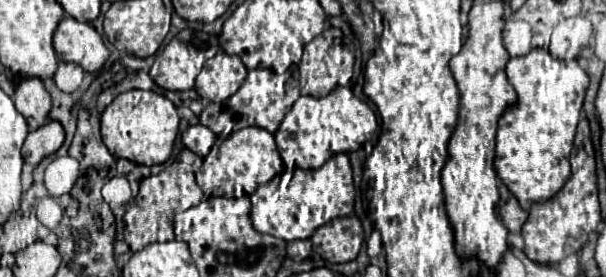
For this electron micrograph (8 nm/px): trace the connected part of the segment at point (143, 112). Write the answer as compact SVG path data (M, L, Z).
M128 90L114 98L102 114L102 140L114 158L126 158L136 164L154 166L170 158L178 136L176 106L162 94L146 90Z

